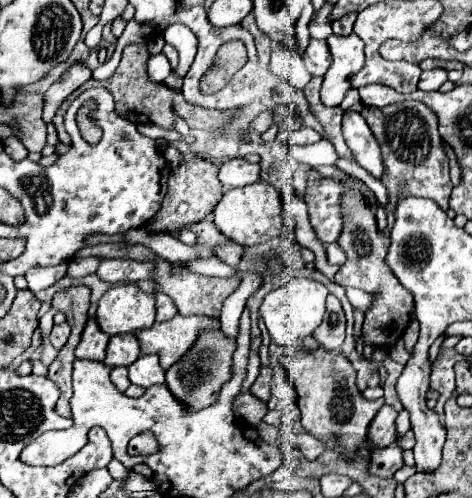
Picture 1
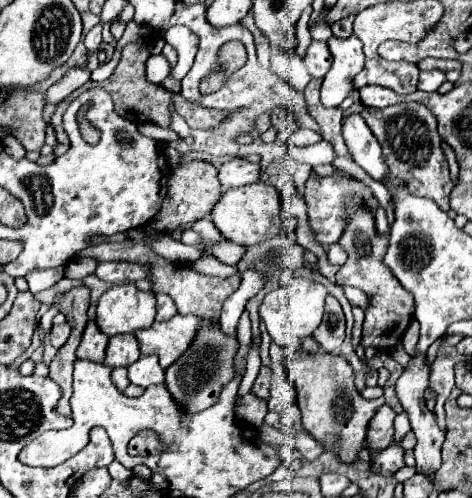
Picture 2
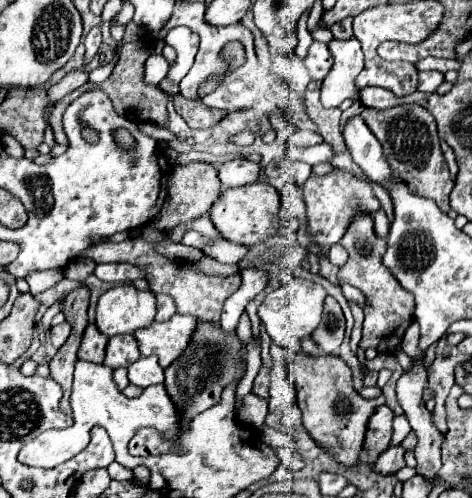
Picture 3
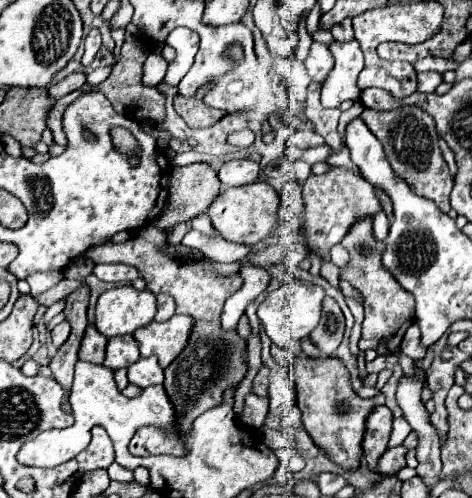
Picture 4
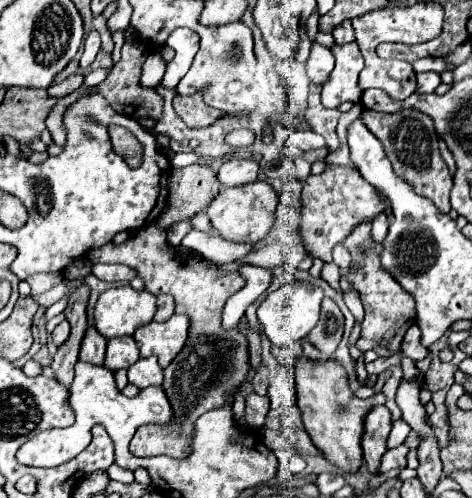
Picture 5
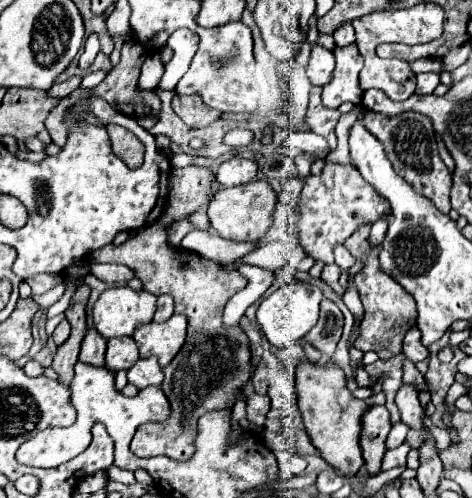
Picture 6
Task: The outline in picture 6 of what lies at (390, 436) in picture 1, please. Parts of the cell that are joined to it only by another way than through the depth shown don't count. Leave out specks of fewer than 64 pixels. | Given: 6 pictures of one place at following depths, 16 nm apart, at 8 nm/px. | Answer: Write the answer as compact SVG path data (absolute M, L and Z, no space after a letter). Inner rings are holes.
M370 406L362 414L362 432L360 432L360 448L362 458L366 462L366 470L370 476L380 472L382 456L386 452L384 440L390 432L390 414L386 406Z

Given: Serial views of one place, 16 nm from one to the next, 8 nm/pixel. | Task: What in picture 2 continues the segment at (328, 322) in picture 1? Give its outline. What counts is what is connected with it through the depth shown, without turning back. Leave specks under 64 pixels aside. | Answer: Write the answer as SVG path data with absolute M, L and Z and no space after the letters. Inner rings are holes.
M334 296L326 298L322 324L312 332L312 338L324 352L334 352L344 340L344 312Z

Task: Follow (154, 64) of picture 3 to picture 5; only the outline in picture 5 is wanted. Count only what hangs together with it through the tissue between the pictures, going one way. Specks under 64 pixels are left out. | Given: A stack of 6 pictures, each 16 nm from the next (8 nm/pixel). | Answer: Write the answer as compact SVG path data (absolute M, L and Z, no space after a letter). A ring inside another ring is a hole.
M158 52L148 54L144 66L142 66L142 76L140 76L140 86L142 88L156 88L166 72L166 62Z

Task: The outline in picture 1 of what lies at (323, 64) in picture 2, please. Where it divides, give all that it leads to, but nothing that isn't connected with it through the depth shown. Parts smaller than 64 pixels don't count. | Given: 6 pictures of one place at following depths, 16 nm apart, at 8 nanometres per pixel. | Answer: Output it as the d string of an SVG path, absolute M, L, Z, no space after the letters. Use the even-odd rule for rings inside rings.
M310 40L308 56L304 56L304 64L312 76L324 76L324 72L332 64L332 56L328 50L328 44L324 40Z

